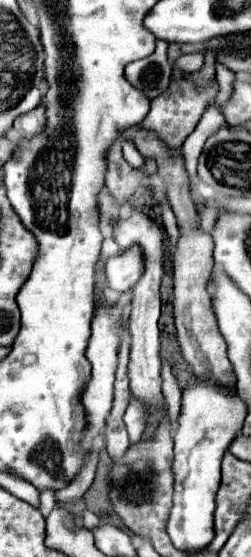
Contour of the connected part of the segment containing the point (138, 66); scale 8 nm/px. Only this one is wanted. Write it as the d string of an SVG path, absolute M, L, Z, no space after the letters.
M158 40L152 56L136 60L126 66L128 82L138 90L142 90L144 94L148 94L150 98L156 98L156 94L162 94L168 88L172 64L166 52L168 52L168 42Z

